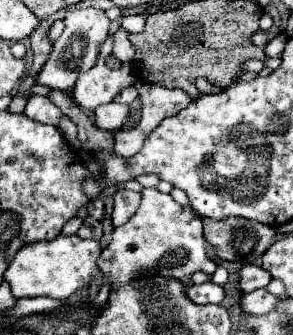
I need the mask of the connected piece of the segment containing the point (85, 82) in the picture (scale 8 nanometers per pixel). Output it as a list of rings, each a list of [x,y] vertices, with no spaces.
[[[113,34],[108,36],[100,47],[96,65],[86,73],[80,73],[78,81],[72,87],[72,97],[82,109],[94,111],[100,105],[112,103],[122,89],[136,83],[130,63],[124,63],[118,69],[106,67],[105,58],[111,54],[113,39]]]

